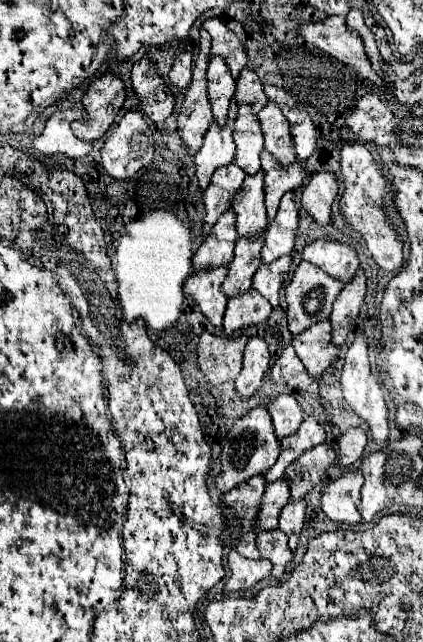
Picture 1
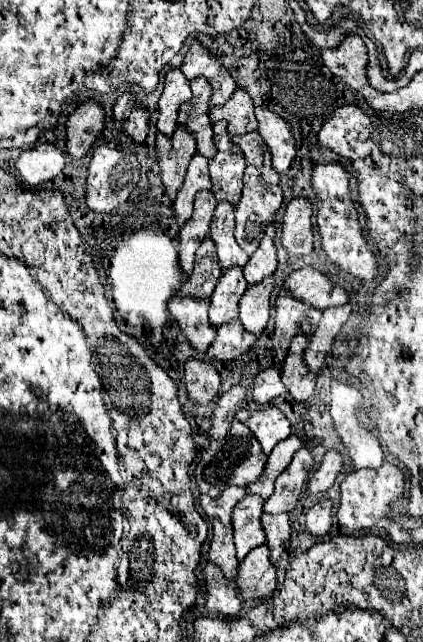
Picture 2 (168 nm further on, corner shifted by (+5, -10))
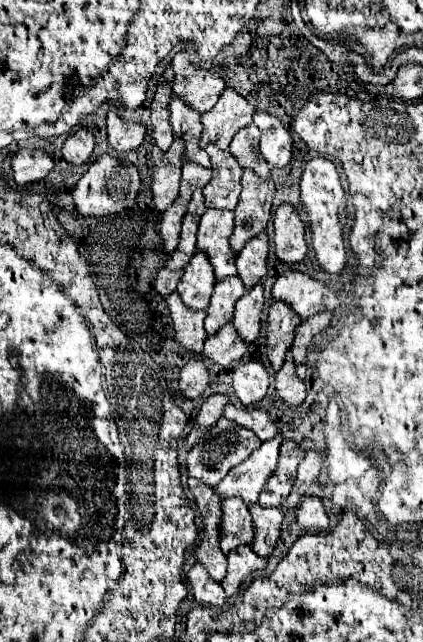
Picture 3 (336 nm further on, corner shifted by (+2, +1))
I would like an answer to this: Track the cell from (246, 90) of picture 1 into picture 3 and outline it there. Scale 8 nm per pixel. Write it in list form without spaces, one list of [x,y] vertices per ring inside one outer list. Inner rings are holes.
[[[232,88],[222,90],[222,96],[218,98],[218,104],[202,114],[202,136],[200,136],[200,148],[206,148],[206,144],[216,144],[218,148],[226,150],[230,146],[232,136],[248,126],[254,116],[254,106],[246,102],[238,92]]]

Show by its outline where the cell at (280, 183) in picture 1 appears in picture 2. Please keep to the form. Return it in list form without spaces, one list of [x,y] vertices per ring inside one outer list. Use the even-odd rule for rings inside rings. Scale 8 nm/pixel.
[[[247,165],[243,195],[235,207],[235,239],[249,255],[253,255],[253,251],[259,247],[265,227],[283,203],[283,191],[253,191],[253,185],[257,183],[261,183],[257,169]]]

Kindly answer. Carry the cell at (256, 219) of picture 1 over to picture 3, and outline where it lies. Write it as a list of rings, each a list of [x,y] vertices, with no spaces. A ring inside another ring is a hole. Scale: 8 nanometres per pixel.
[[[208,208],[198,226],[198,252],[204,252],[214,268],[216,280],[236,274],[236,254],[230,250],[228,238],[234,228],[230,210]]]

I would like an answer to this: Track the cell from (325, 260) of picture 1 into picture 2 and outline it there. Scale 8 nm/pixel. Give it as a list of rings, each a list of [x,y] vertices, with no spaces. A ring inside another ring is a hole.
[[[303,267],[303,269],[293,271],[287,277],[285,287],[289,287],[291,293],[299,301],[305,301],[319,309],[327,309],[333,305],[345,305],[349,301],[349,293],[337,283],[333,283],[331,279],[327,279],[315,267]]]

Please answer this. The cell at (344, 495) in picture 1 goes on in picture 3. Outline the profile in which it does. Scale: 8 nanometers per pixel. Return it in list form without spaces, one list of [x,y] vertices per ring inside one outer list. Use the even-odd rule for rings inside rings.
[[[304,498],[296,508],[296,522],[306,530],[326,530],[328,514],[320,498]]]

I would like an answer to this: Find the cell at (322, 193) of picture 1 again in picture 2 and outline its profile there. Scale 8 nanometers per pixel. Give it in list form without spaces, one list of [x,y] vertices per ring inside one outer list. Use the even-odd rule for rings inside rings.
[[[295,197],[283,217],[283,245],[293,255],[307,255],[313,251],[313,201],[309,197]]]

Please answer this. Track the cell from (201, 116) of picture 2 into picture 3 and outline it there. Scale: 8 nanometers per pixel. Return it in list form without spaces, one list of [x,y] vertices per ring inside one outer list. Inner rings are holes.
[[[178,98],[170,100],[168,110],[170,110],[170,124],[174,130],[174,138],[184,140],[184,158],[210,168],[210,158],[198,144],[202,134],[200,114],[192,110],[188,104],[182,104],[182,100]]]

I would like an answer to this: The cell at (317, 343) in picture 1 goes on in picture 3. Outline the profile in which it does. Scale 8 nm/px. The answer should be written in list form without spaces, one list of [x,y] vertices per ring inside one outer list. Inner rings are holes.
[[[290,352],[286,354],[284,366],[276,372],[276,394],[288,406],[300,406],[306,398],[306,386],[296,376],[296,366]]]

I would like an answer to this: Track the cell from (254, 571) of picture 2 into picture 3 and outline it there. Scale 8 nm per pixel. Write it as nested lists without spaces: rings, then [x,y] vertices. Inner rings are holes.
[[[250,546],[234,548],[234,552],[228,554],[228,572],[220,582],[226,596],[234,596],[238,592],[240,582],[252,572],[262,570],[264,566],[266,566],[266,558],[260,558],[258,554],[254,554]]]

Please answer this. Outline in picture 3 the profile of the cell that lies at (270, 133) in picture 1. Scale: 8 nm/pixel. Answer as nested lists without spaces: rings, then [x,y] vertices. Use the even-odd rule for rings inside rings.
[[[248,124],[246,128],[238,130],[232,144],[230,144],[230,152],[232,156],[236,156],[240,168],[250,168],[254,170],[256,176],[260,178],[268,178],[270,176],[270,166],[266,162],[262,162],[260,154],[258,154],[258,138],[260,138],[260,132],[254,124]]]

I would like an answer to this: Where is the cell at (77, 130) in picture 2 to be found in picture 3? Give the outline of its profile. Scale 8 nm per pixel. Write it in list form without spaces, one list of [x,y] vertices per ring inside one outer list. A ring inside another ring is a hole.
[[[80,128],[64,142],[62,158],[74,166],[80,166],[90,160],[92,150],[94,150],[94,136],[86,128]]]

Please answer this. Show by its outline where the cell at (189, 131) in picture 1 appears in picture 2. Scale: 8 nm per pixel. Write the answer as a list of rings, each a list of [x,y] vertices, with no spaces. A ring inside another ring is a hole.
[[[177,127],[173,137],[167,139],[165,135],[157,135],[157,155],[161,163],[161,177],[165,185],[165,193],[175,199],[179,187],[183,185],[183,177],[187,171],[187,163],[195,155],[195,139],[191,139],[189,131]]]

